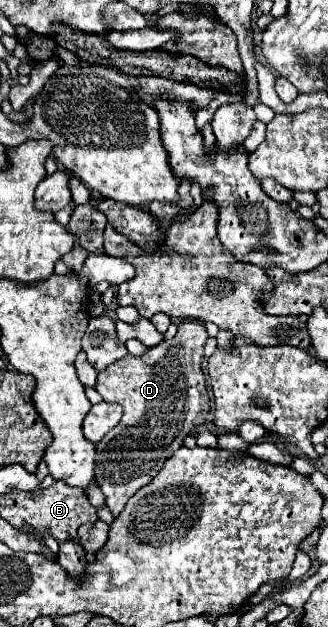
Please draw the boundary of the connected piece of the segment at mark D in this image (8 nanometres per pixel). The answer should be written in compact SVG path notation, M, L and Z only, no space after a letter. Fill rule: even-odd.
M183 320L173 340L163 340L143 356L127 354L99 372L95 390L105 402L123 406L121 422L97 444L95 464L95 480L99 482L113 516L119 516L127 500L151 482L163 462L183 446L183 440L205 424L211 410L201 368L207 338L207 330L201 322Z

